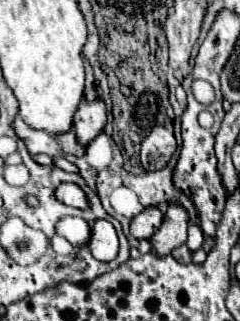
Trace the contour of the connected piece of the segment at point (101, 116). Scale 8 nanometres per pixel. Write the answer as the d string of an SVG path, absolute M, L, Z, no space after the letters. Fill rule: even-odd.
M97 96L93 102L83 98L73 120L73 130L75 136L79 136L79 144L87 146L103 130L105 122L107 122L105 104L101 102L101 98Z

